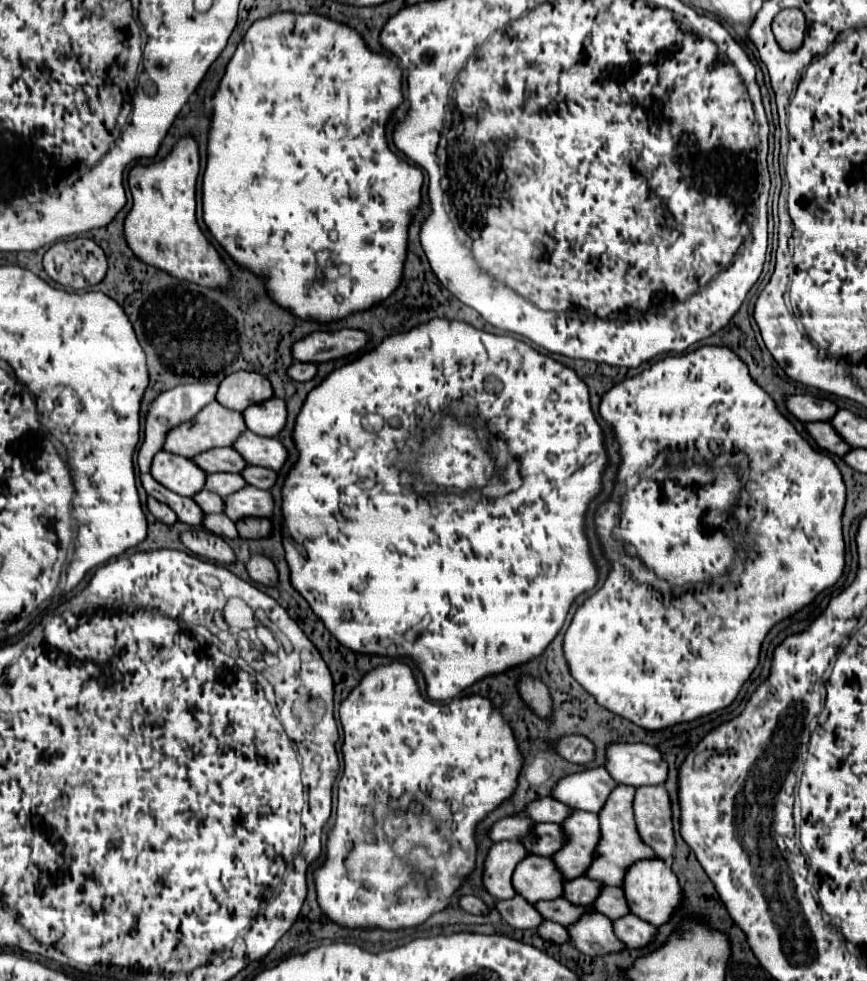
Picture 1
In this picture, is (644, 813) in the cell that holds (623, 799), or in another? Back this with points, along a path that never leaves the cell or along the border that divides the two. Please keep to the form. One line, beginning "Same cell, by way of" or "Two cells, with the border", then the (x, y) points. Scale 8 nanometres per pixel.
Two cells, with the border (636, 788), (633, 799), (633, 815), (636, 830), (641, 841), (649, 849), (653, 850), (656, 858)

